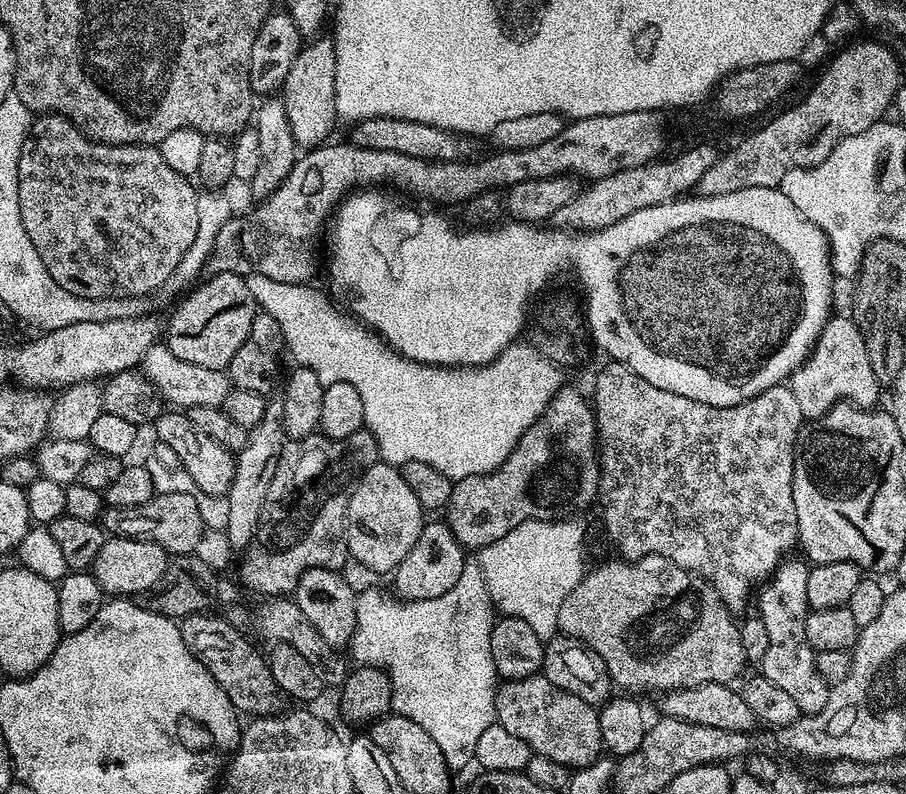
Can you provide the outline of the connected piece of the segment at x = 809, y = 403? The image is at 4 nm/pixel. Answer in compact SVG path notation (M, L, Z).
M833 314L828 317L822 334L816 339L808 359L792 373L790 387L798 401L798 410L805 421L811 422L825 416L841 402L851 402L857 408L875 409L880 400L882 386L874 378L874 366L870 366L870 354L866 354L866 338L858 330L851 315Z

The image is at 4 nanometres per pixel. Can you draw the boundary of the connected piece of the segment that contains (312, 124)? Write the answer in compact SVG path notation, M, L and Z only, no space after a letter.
M312 38L301 47L294 58L294 66L290 66L290 74L286 74L282 89L282 99L286 106L286 118L290 118L290 130L294 134L297 145L301 149L311 150L320 147L329 139L332 127L338 124L336 103L334 102L334 78L336 77L336 47L331 39Z

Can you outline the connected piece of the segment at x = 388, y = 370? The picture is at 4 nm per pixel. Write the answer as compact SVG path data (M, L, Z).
M254 274L247 277L247 282L250 286L250 294L256 299L259 311L268 312L270 318L276 319L278 326L282 326L284 347L287 355L289 357L293 356L296 359L295 363L297 365L306 366L310 370L314 370L314 374L318 374L318 382L322 382L326 386L334 382L350 382L350 386L354 386L354 390L358 390L359 396L362 397L364 428L378 442L380 460L383 463L395 464L397 466L401 466L406 462L428 463L436 470L441 471L442 474L448 476L453 482L462 478L470 478L478 474L492 472L498 466L502 466L502 462L506 462L506 458L515 450L517 442L522 438L522 434L526 434L526 430L530 430L530 426L534 426L534 422L544 412L544 407L553 400L556 393L562 387L562 381L560 381L561 369L553 361L549 360L540 351L539 347L532 345L531 348L530 345L524 344L525 342L512 344L502 354L498 354L496 360L491 360L489 364L484 364L481 368L438 368L435 364L419 364L413 360L406 359L396 349L388 347L371 328L365 328L363 324L357 322L351 315L343 314L344 316L340 316L341 309L339 307L336 307L337 309L332 308L333 301L327 295L324 297L318 289L312 288L313 285L311 283L291 284L290 282L274 282L274 278L266 278L262 274Z

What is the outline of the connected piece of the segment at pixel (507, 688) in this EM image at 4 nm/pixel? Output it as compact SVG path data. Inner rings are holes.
M537 674L521 680L506 680L496 690L496 723L501 724L510 734L522 738L532 748L533 753L546 758L554 758L554 762L565 764L570 770L584 768L587 764L601 759L604 743L600 729L600 714L593 705L582 702L582 698L574 698L574 694L566 694L554 682L550 682L543 674Z

